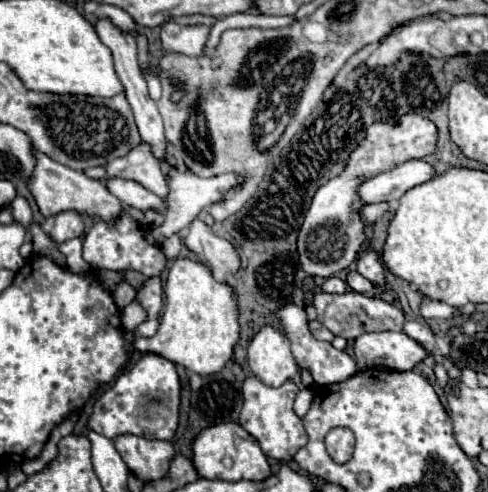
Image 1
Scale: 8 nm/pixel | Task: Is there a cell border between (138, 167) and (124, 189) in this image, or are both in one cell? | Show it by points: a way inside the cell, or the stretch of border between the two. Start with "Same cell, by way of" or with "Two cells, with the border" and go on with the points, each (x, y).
Two cells, with the border (106, 177), (122, 177), (126, 180), (139, 182), (144, 188), (147, 188), (165, 201)

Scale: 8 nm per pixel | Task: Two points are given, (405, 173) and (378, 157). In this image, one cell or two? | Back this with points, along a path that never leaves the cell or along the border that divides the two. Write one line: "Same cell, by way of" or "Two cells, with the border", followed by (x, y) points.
Two cells, with the border (358, 191), (358, 188), (363, 183), (366, 183), (366, 180), (371, 180), (374, 176), (382, 174), (382, 172), (389, 172), (408, 160), (424, 159)

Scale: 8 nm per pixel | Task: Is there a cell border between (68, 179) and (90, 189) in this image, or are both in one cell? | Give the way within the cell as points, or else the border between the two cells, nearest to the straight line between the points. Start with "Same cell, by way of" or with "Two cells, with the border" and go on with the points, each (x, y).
Same cell, by way of (80, 178)

